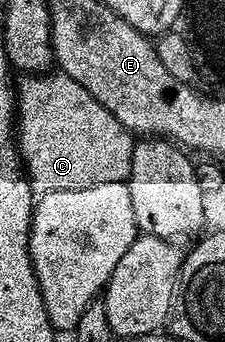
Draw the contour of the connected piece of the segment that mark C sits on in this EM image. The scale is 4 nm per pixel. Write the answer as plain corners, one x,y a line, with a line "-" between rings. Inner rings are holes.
30,73
19,78
22,80
17,80
16,83
16,142
31,187
34,188
35,192
41,193
43,191
63,191
64,189
88,189
92,185
104,185
108,181
126,182
130,178
130,166
132,165
132,153
135,144
131,132
122,127
120,121
116,121
116,117
112,117
112,113
108,113
108,109
104,109
104,105
100,105
100,101
96,101
96,97
92,97
92,93
88,93
88,89
84,89
76,81
72,81
72,77
61,73
50,74

